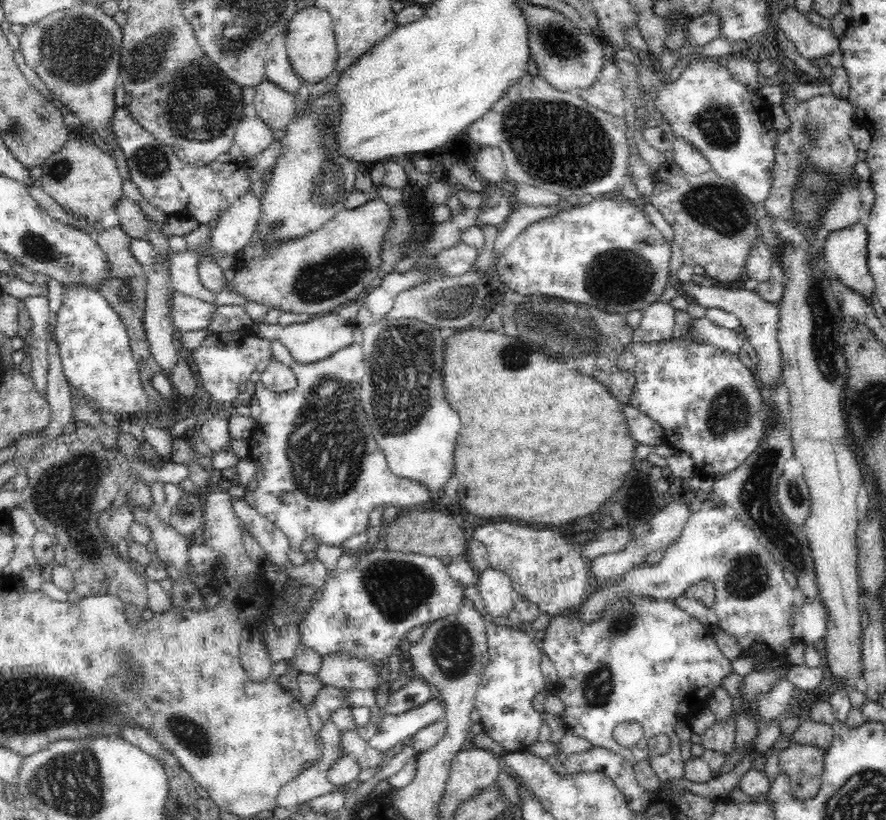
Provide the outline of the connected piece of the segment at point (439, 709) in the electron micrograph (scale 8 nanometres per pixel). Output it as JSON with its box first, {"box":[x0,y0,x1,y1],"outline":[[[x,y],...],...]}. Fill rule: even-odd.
{"box":[369,695,444,751],"outline":[[[435,695],[422,706],[397,715],[386,715],[381,720],[381,730],[369,740],[369,745],[378,751],[396,750],[398,742],[408,742],[418,730],[444,719],[444,703]]]}

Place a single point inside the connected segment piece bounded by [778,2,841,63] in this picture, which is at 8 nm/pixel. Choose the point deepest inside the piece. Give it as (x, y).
(812, 42)

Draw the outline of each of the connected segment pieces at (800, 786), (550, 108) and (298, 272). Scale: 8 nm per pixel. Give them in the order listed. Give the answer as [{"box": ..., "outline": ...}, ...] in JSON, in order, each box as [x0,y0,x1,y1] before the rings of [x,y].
[{"box":[778,744,825,800],"outline":[[[808,744],[791,745],[778,755],[779,774],[789,779],[791,795],[796,800],[816,796],[823,778],[825,751]]]},{"box":[466,74,629,197],"outline":[[[540,74],[521,77],[505,94],[496,100],[492,108],[468,126],[466,138],[470,138],[480,147],[500,148],[507,163],[506,178],[517,184],[529,184],[542,190],[549,190],[558,196],[581,197],[591,194],[612,192],[625,181],[629,165],[629,148],[625,140],[627,131],[624,116],[604,112],[590,106],[585,100],[571,92],[562,92],[553,88]]]},{"box":[224,199,392,315],"outline":[[[370,199],[366,204],[355,209],[346,209],[336,213],[324,226],[300,239],[290,239],[287,243],[277,244],[267,251],[246,249],[247,259],[234,267],[234,283],[224,282],[226,292],[236,292],[250,301],[265,304],[294,314],[325,315],[337,311],[351,302],[361,302],[371,288],[370,283],[382,275],[380,268],[380,248],[386,236],[386,230],[392,222],[392,205],[382,199]]]}]

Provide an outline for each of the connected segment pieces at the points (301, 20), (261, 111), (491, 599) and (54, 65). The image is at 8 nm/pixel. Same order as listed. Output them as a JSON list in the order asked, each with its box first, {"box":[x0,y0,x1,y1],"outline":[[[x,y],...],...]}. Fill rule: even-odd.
[{"box":[284,5,338,84],"outline":[[[316,5],[304,8],[290,20],[284,34],[286,36],[287,54],[298,78],[305,83],[316,84],[324,81],[334,72],[336,60],[338,60],[338,50],[330,13],[317,8]]]},{"box":[253,79,294,132],"outline":[[[265,79],[256,87],[253,104],[258,116],[272,132],[284,130],[293,119],[294,95]]]},{"box":[476,567,514,617],"outline":[[[489,567],[478,574],[476,587],[488,614],[496,617],[509,616],[512,613],[514,587],[504,572]]]},{"box":[18,2,131,180],"outline":[[[81,2],[26,26],[24,34],[18,37],[28,68],[32,68],[50,89],[49,99],[62,102],[64,111],[74,112],[76,122],[97,130],[100,136],[107,138],[122,178],[131,180],[128,161],[115,141],[115,133],[111,132],[111,118],[118,108],[114,96],[121,70],[122,36],[123,28],[112,16],[105,14],[100,5]]]}]

